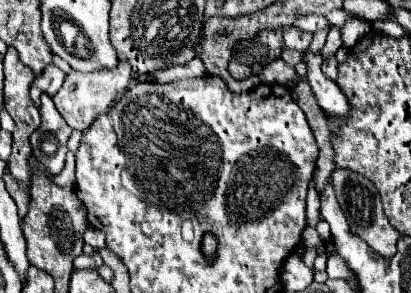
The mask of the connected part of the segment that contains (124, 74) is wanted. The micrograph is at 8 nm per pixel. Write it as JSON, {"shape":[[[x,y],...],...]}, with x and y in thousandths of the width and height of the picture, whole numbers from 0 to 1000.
{"shape":[[[290,208],[290,229],[280,229],[275,242],[221,242],[221,249],[202,249],[202,242],[168,242],[168,256],[158,263],[153,297],[139,311],[139,324],[129,331],[139,379],[158,399],[158,413],[187,440],[187,447],[207,447],[221,433],[226,406],[236,406],[236,392],[255,386],[270,372],[275,345],[309,304],[314,270],[319,270],[319,229],[304,208]]]}

